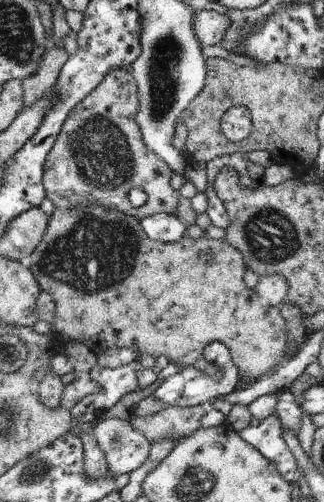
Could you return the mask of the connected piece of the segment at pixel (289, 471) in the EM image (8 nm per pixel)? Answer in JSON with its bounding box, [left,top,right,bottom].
[238,418,298,482]

